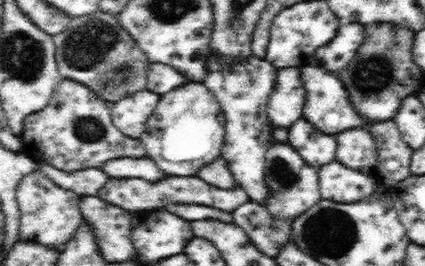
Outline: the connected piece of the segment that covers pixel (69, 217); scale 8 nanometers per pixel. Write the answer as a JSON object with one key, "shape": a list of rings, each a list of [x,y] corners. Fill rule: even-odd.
{"shape":[[[32,172],[32,174],[22,178],[16,192],[16,199],[19,203],[19,237],[22,242],[35,240],[45,247],[61,248],[67,241],[72,240],[72,237],[76,236],[78,228],[84,222],[80,215],[80,209],[78,209],[81,196],[57,186],[45,178],[41,172]]]}

